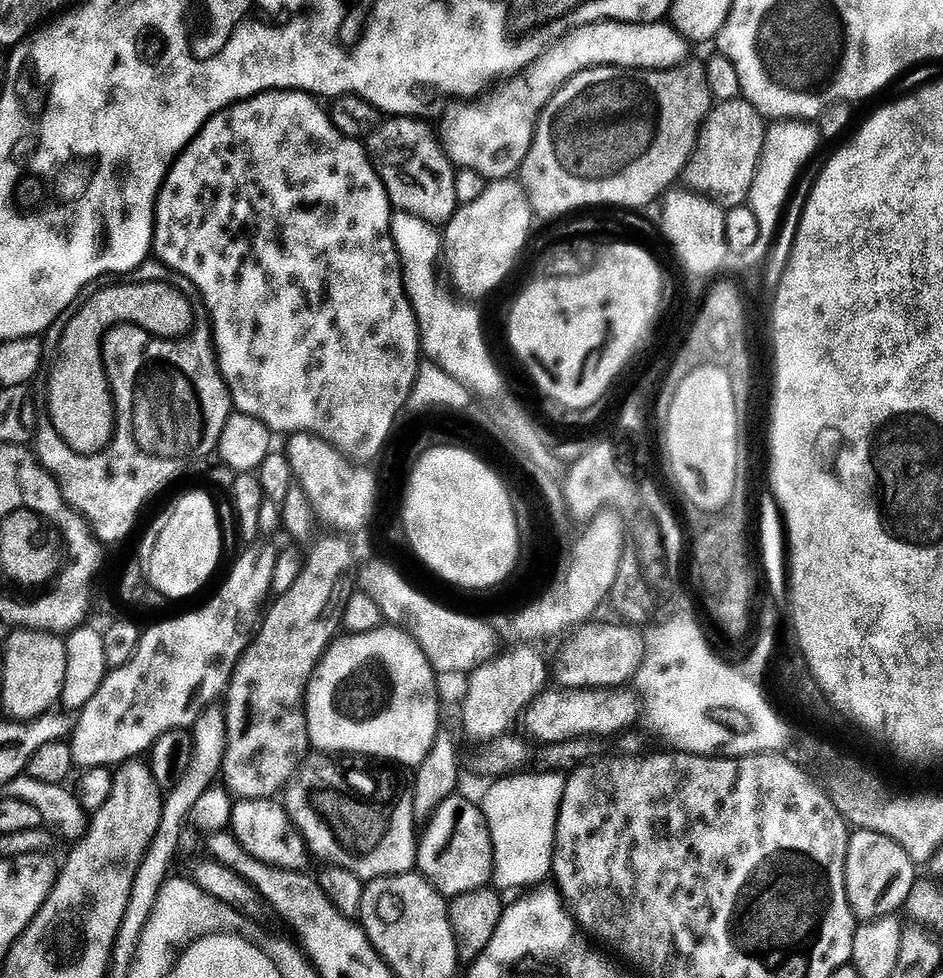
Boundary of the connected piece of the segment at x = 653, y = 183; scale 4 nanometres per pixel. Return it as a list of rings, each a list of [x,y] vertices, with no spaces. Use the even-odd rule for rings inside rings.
[[[694,60],[676,65],[673,68],[655,69],[645,73],[645,87],[654,93],[659,105],[660,116],[655,131],[655,138],[650,149],[630,164],[630,170],[634,171],[633,185],[647,197],[661,199],[683,177],[683,170],[692,159],[692,153],[696,149],[699,140],[699,128],[694,122],[694,116],[700,115],[700,108],[692,108],[692,104],[713,105],[710,94],[702,94],[700,88],[709,88],[707,84],[707,72],[703,61]],[[704,96],[711,96],[704,100]]]

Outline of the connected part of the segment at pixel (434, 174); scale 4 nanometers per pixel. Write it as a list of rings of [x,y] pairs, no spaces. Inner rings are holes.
[[[392,116],[367,137],[368,160],[374,166],[396,212],[422,219],[429,226],[447,225],[458,207],[456,173],[452,159],[444,151],[437,133],[427,128],[423,119]]]

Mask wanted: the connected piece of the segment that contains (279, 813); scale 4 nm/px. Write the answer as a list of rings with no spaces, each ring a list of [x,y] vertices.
[[[237,799],[232,806],[232,821],[230,831],[233,836],[238,838],[238,842],[250,854],[254,854],[254,858],[258,858],[262,862],[266,862],[275,868],[285,868],[291,872],[303,872],[309,866],[310,855],[307,842],[304,841],[303,835],[292,824],[291,818],[287,814],[283,803],[277,802],[275,799],[266,800],[244,800]]]

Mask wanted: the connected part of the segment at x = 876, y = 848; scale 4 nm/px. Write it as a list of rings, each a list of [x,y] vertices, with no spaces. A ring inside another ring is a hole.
[[[856,830],[849,835],[844,877],[848,905],[857,921],[882,920],[885,916],[899,913],[899,908],[909,903],[913,881],[908,880],[905,861],[901,859],[903,856],[903,846],[886,834]]]

